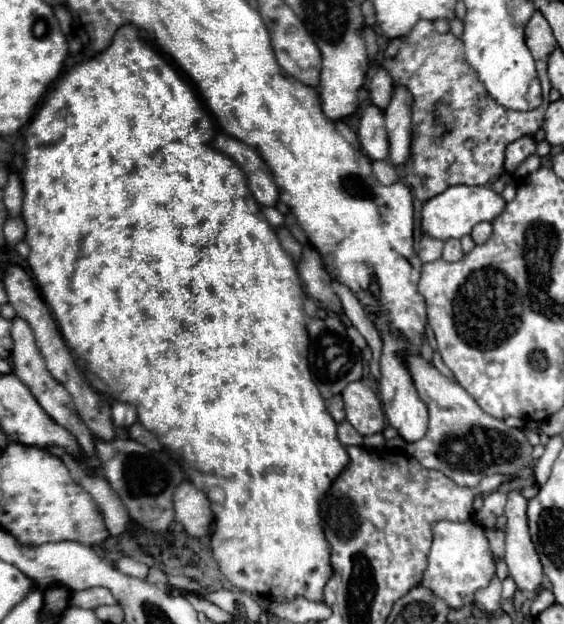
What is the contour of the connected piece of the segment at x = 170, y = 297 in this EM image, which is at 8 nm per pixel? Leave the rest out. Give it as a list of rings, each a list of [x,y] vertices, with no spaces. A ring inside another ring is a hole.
[[[126,24],[126,26],[120,26],[118,32],[114,34],[110,46],[106,50],[102,50],[100,54],[88,58],[86,62],[78,62],[72,70],[68,70],[56,84],[54,88],[48,92],[40,112],[30,120],[30,124],[26,126],[26,132],[24,132],[24,140],[26,140],[26,154],[24,154],[24,172],[22,172],[22,186],[24,186],[24,206],[22,206],[22,220],[26,222],[26,242],[30,246],[30,256],[28,256],[28,264],[30,264],[30,270],[38,282],[38,288],[46,300],[46,304],[50,306],[50,310],[54,312],[56,320],[58,320],[58,326],[60,326],[60,332],[68,344],[68,348],[76,354],[77,364],[82,368],[86,380],[90,382],[91,386],[94,386],[98,392],[102,394],[108,394],[112,396],[114,400],[118,402],[128,402],[128,404],[134,404],[138,408],[138,422],[154,432],[158,436],[158,440],[166,446],[166,448],[172,448],[172,452],[176,452],[176,458],[182,462],[184,470],[188,470],[188,478],[192,480],[192,484],[196,488],[200,488],[202,492],[210,494],[214,492],[214,500],[212,502],[212,512],[214,512],[214,518],[216,518],[216,528],[212,532],[212,552],[214,552],[214,560],[218,562],[220,570],[224,572],[224,576],[240,590],[246,590],[246,592],[252,592],[252,594],[262,594],[270,600],[282,600],[282,598],[296,598],[296,596],[304,596],[308,600],[314,600],[314,602],[320,602],[322,600],[322,588],[326,584],[326,580],[330,578],[330,550],[326,548],[326,540],[322,540],[322,526],[320,526],[320,518],[318,518],[318,500],[322,500],[322,494],[326,492],[326,488],[330,488],[334,476],[338,476],[338,472],[342,472],[342,468],[348,464],[348,452],[346,448],[340,444],[338,436],[336,436],[336,422],[332,420],[332,416],[328,414],[326,406],[324,406],[324,400],[316,388],[316,383],[312,378],[312,374],[308,365],[308,345],[309,336],[306,331],[306,314],[304,314],[304,299],[305,293],[302,288],[302,280],[300,280],[300,274],[296,270],[296,264],[294,260],[290,258],[290,254],[280,246],[280,240],[276,236],[276,232],[272,230],[272,226],[268,224],[266,216],[262,214],[262,208],[258,206],[258,202],[254,200],[252,192],[248,190],[248,184],[246,184],[246,176],[244,172],[240,170],[238,164],[234,164],[234,160],[230,160],[228,156],[224,156],[222,152],[216,152],[212,146],[208,146],[208,142],[214,140],[214,130],[212,130],[212,136],[208,138],[208,128],[200,130],[202,126],[208,126],[210,118],[202,106],[202,100],[198,98],[198,94],[194,92],[194,88],[184,80],[184,76],[174,68],[174,64],[170,60],[166,60],[156,48],[152,48],[150,44],[146,44],[140,36],[138,36],[138,28],[134,24]],[[274,434],[278,434],[278,440],[282,440],[282,434],[284,440],[282,440],[282,472],[280,470],[274,470]]]

